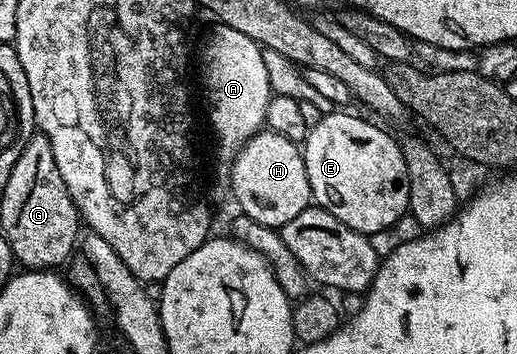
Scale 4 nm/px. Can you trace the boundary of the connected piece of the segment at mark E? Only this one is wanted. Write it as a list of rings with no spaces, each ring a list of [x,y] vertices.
[[[350,112],[323,114],[320,124],[309,127],[306,141],[301,147],[304,156],[304,168],[308,172],[310,197],[322,209],[332,212],[340,224],[348,224],[356,232],[375,236],[381,230],[394,226],[403,217],[407,217],[410,201],[408,200],[408,168],[404,164],[402,147],[399,139],[393,138],[386,130],[377,126],[377,121],[369,122],[366,118],[357,118]]]

